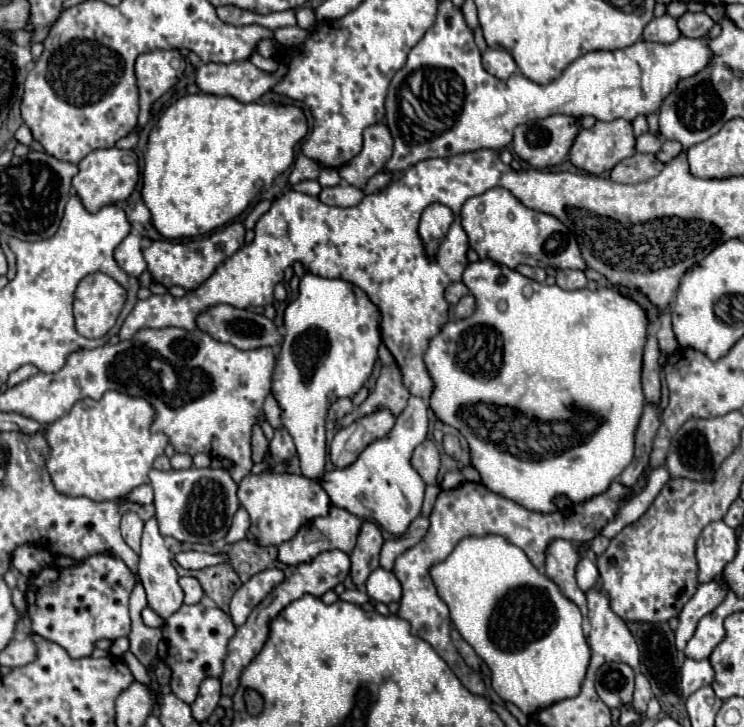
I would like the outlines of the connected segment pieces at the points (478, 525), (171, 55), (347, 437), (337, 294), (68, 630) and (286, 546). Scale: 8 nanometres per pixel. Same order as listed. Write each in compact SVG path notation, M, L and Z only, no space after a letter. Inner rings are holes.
M466 481L464 485L460 485L454 491L442 491L434 503L434 509L430 513L430 527L428 533L424 535L424 539L420 543L416 543L414 547L410 547L408 551L404 551L396 559L394 563L394 574L396 575L400 585L402 585L402 599L400 599L400 611L398 615L402 619L406 619L412 627L412 635L428 641L434 651L446 661L446 665L456 673L456 677L462 681L462 685L466 689L470 689L476 695L484 693L484 683L480 679L478 673L474 673L460 657L460 653L456 651L456 647L450 641L450 617L448 617L448 607L446 603L440 599L432 577L430 577L430 567L444 561L452 549L456 547L456 543L464 537L484 537L484 535L502 535L508 543L524 549L526 557L532 561L532 565L536 565L536 569L540 569L540 573L544 571L544 559L546 559L546 549L552 541L556 539L564 539L564 541L574 541L574 543L582 543L580 545L580 553L586 551L588 543L594 539L596 533L600 533L608 521L612 521L618 513L618 509L632 497L632 489L626 485L620 485L620 481L614 481L604 493L588 499L580 505L574 505L570 509L566 509L566 515L556 511L556 513L536 513L536 511L528 511L520 505L516 505L510 499L504 499L496 493L492 493L490 489L486 489L480 483L470 483Z
M156 49L138 55L134 73L140 93L140 125L146 125L146 117L156 99L160 99L182 77L186 61L178 49Z
M380 407L370 415L356 419L352 425L342 427L330 445L330 459L336 467L346 467L356 461L356 457L380 437L386 437L394 425L394 415L390 409Z
M306 271L298 285L298 297L284 309L284 329L286 335L272 373L272 395L282 411L282 425L294 439L302 475L320 479L326 457L324 423L328 407L336 399L354 397L372 375L382 343L380 311L360 287Z
M92 555L76 567L64 567L62 583L60 583L60 571L54 567L46 567L36 577L32 577L28 591L26 591L26 603L28 603L28 611L30 611L30 619L32 619L32 631L46 637L48 641L62 645L68 651L68 655L74 659L88 657L98 639L114 641L116 637L126 637L130 633L128 597L130 597L134 585L136 585L136 577L128 571L128 567L120 559L114 559L108 555Z
M330 503L330 513L326 517L314 517L310 521L310 525L300 527L300 531L290 541L280 545L280 561L284 565L300 565L300 563L312 561L316 555L320 555L324 551L334 551L334 549L340 549L350 555L356 545L356 535L360 531L360 525L362 525L362 521L356 515Z

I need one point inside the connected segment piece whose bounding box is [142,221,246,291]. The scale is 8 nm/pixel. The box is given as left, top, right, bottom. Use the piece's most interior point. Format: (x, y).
(186, 263)

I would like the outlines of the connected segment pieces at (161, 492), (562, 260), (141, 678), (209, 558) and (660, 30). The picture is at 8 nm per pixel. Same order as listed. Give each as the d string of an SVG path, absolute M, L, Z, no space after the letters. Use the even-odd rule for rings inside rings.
M184 469L184 471L150 471L150 483L154 489L154 507L160 533L174 537L182 543L214 543L226 537L232 517L240 505L236 497L238 485L232 481L226 469Z
M494 187L468 199L462 207L462 227L468 233L470 247L480 259L492 259L514 269L520 263L554 269L586 269L574 235L552 215L528 209L508 189Z
M126 651L126 653L122 655L122 659L124 659L124 663L130 667L134 679L136 679L138 683L142 683L142 685L150 685L150 677L148 677L146 667L144 667L144 665L142 665L130 651Z
M182 551L174 555L174 561L184 567L184 569L204 569L210 565L218 565L222 561L226 561L224 555L210 555L210 553L200 553L200 551Z
M668 13L664 17L652 19L644 27L644 39L646 41L656 41L656 43L672 43L680 37L680 29L676 25L676 19L670 17Z

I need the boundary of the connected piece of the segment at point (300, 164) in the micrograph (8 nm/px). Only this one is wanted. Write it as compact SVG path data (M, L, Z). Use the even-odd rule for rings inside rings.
M298 155L296 161L294 161L294 167L292 167L292 173L290 173L290 185L296 185L300 181L306 181L306 179L316 179L322 171L322 165L306 155Z

